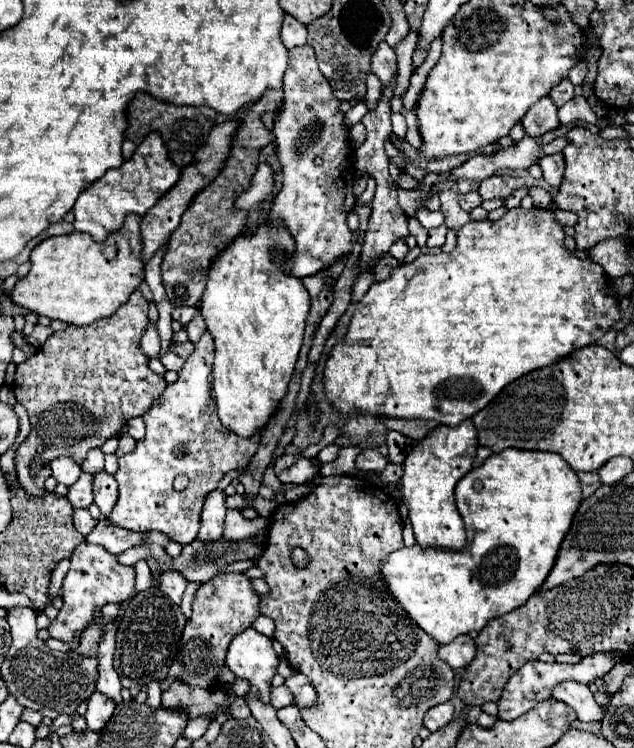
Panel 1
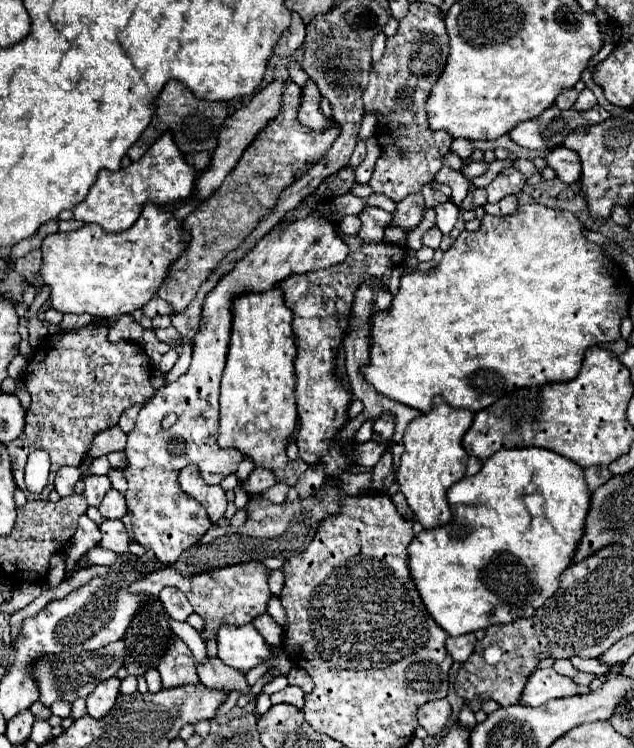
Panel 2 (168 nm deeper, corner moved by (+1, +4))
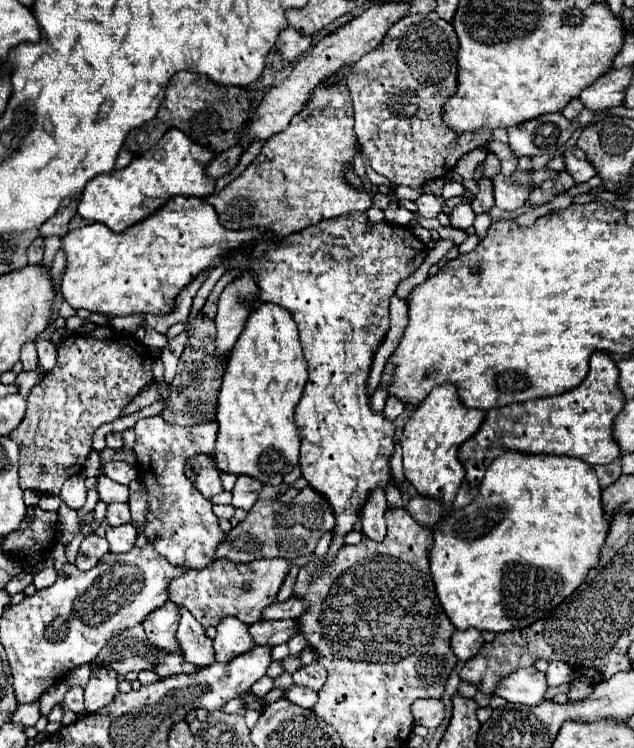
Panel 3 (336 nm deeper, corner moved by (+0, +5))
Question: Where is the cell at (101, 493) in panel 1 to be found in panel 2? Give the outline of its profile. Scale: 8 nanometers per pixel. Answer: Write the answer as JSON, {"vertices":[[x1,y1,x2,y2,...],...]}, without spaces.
{"vertices":[[112,490,112,492,108,492,108,496,104,496,98,510,102,512,102,516,106,520,118,520,126,514,126,500,118,490]]}

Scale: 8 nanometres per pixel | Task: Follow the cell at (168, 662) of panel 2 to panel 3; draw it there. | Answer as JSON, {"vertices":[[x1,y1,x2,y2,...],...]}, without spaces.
{"vertices":[[167,601,165,607,153,611,143,621,147,639,159,651,169,651,169,653,181,655,181,649,177,649,177,627,179,627,179,611,173,601]]}

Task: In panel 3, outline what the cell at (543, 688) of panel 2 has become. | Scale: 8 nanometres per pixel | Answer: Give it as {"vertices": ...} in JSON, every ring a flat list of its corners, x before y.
{"vertices":[[535,665,523,667,511,675,507,675,501,685,497,687,495,695,507,699,509,703,523,703,523,705,537,705,545,701,547,693,547,679]]}

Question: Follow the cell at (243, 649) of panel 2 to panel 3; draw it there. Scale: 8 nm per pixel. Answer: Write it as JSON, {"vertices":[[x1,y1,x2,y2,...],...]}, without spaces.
{"vertices":[[225,617,217,625,217,637,213,639,215,657,219,663,229,663,237,655,243,655,245,651,251,651,255,647,255,641,249,633,249,627,241,623,235,617]]}

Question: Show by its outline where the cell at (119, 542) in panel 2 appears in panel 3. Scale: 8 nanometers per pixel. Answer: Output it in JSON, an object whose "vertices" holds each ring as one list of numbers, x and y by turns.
{"vertices":[[125,523,125,525,119,525,119,527,109,525,105,537,107,537,109,547,111,547,113,553,125,553,125,551,133,549,137,531,135,531,135,527,131,523]]}

